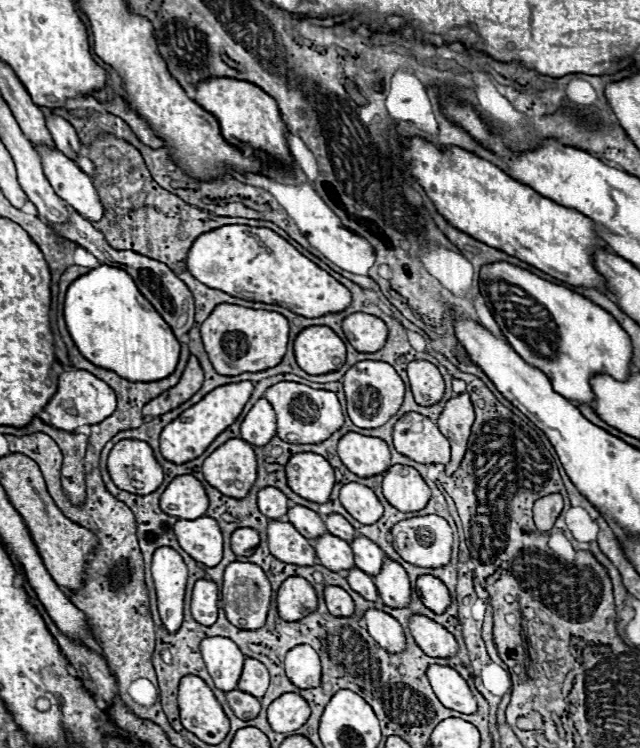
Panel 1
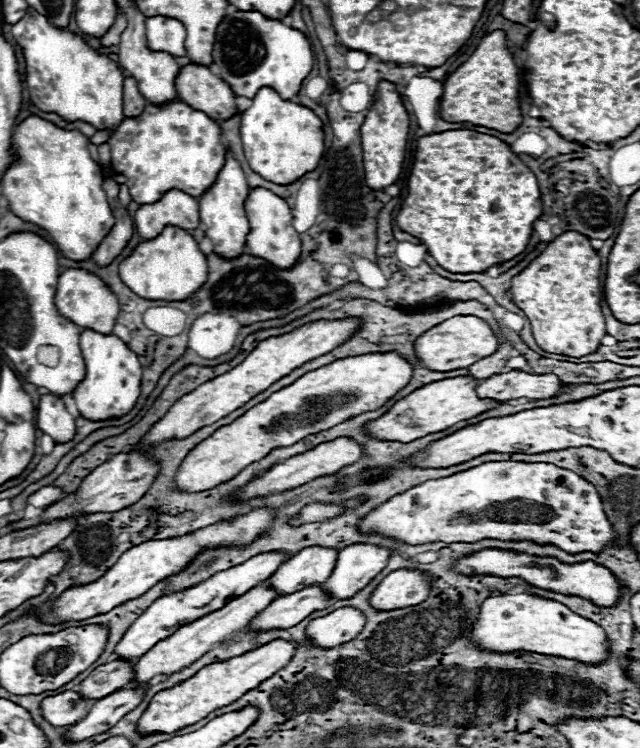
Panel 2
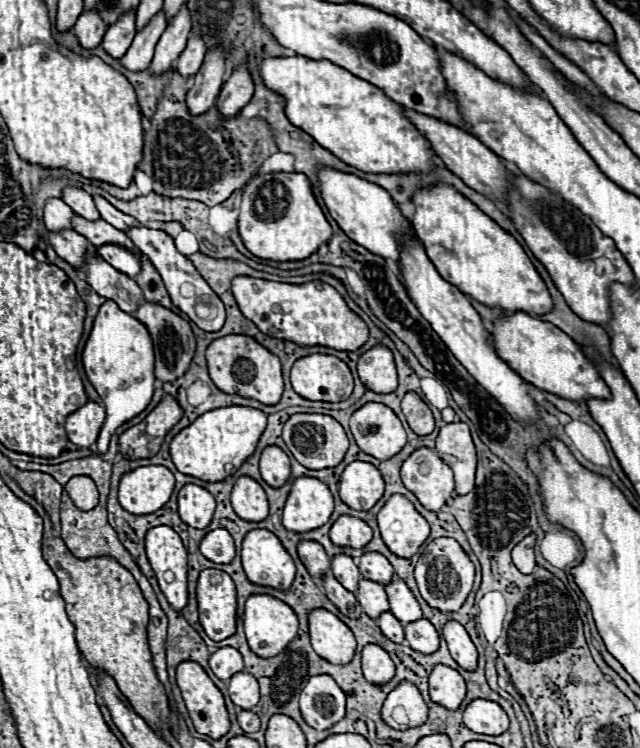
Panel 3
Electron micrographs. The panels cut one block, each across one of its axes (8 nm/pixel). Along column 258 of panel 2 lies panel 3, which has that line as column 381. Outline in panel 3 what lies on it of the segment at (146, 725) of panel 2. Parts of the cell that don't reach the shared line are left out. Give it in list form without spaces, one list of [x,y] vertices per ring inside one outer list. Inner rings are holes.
[[[366,644],[362,650],[362,672],[372,684],[386,684],[394,676],[394,662],[378,644]]]

